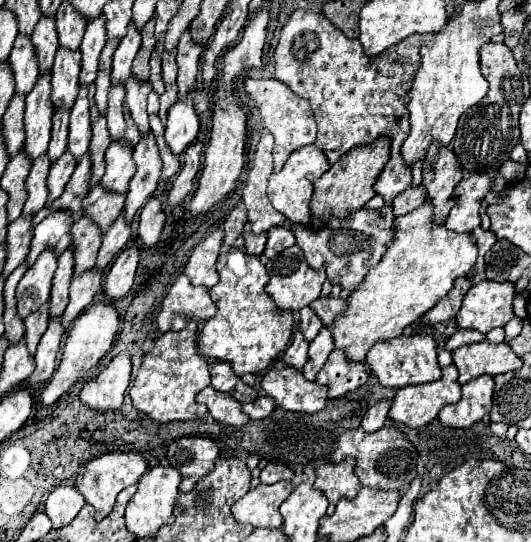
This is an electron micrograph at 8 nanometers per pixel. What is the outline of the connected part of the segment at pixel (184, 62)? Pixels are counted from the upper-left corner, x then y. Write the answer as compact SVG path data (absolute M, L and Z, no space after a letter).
M184 32L184 36L180 38L180 44L178 44L178 54L176 54L178 88L180 88L182 98L196 84L196 74L198 74L198 64L200 64L202 50L204 50L204 44L196 44L192 40L192 36L188 36L188 32Z

